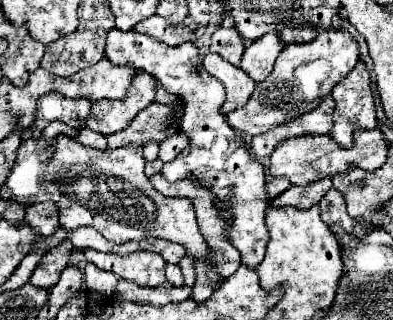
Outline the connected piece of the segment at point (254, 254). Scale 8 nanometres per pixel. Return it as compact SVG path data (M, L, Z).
M110 29L106 37L106 57L114 65L132 65L142 69L158 79L158 83L168 89L170 93L178 95L184 101L188 113L182 115L182 129L190 137L188 147L170 163L164 163L162 175L168 181L178 181L184 177L194 177L202 185L210 187L216 195L218 203L224 205L222 211L226 219L232 221L228 237L232 239L234 247L242 255L242 263L248 267L256 267L262 263L266 245L268 245L268 227L266 227L266 207L268 207L268 193L266 193L266 173L264 165L252 159L246 151L246 143L242 135L228 127L220 107L226 99L224 87L220 81L212 79L206 73L198 59L198 47L192 41L180 43L170 47L150 35Z

